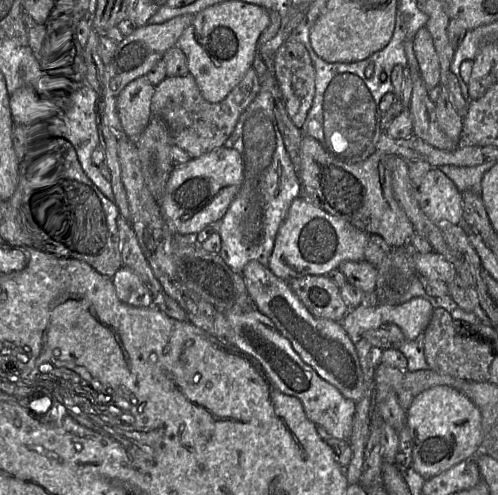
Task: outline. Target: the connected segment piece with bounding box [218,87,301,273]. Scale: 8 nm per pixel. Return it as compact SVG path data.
M261 87L255 99L242 112L224 147L234 149L242 156L244 179L226 214L218 222L222 241L219 254L233 271L242 273L250 261L268 264L278 230L291 203L301 195L297 170L278 128L275 101L267 89Z

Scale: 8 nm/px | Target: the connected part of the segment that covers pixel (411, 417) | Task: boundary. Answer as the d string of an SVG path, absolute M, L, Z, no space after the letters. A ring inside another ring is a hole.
M441 385L421 392L406 410L406 417L412 437L412 467L425 479L441 474L462 461L473 459L481 452L480 410L454 387Z

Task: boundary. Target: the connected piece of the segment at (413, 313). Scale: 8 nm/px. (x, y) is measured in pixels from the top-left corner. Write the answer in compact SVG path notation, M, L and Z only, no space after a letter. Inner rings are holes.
M415 297L394 306L390 313L390 322L400 327L406 340L413 341L425 332L433 310L434 307L428 300Z

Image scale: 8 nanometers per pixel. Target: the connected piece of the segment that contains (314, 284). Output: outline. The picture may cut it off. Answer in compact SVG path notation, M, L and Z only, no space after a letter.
M305 275L287 282L315 317L342 322L349 311L339 287L326 275Z

